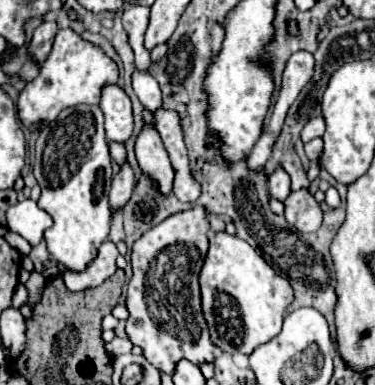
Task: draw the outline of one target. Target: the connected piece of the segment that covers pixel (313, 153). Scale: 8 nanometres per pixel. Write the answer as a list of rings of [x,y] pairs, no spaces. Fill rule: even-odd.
[[[321,137],[311,139],[309,143],[305,143],[305,149],[307,149],[307,157],[309,157],[309,161],[319,159],[319,153],[323,151],[323,139],[321,139]]]

